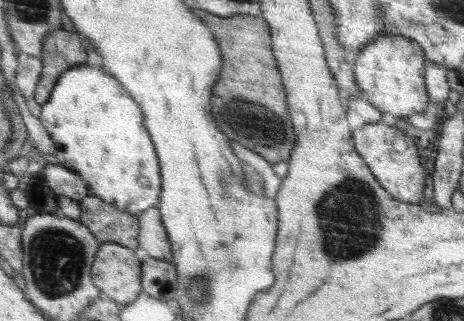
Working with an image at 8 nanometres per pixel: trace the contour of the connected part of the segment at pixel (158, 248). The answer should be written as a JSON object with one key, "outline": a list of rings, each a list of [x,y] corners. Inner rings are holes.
{"outline":[[[159,206],[140,214],[140,236],[143,255],[174,261],[173,243]]]}

